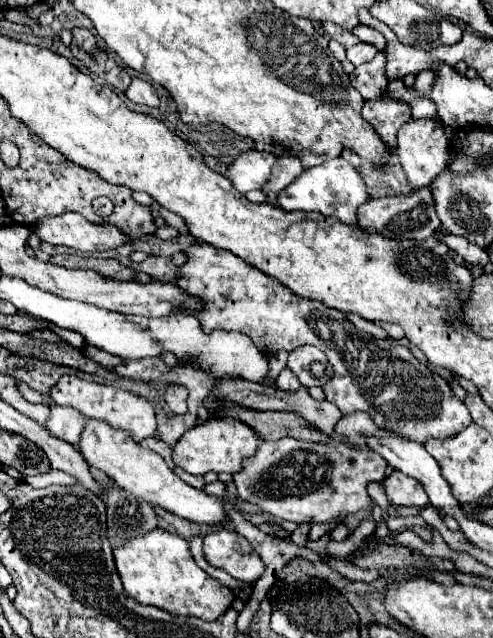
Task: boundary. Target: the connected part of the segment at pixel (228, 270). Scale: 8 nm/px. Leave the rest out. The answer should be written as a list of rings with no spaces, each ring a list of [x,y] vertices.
[[[196,245],[184,251],[188,255],[188,261],[178,267],[178,287],[184,287],[188,295],[198,295],[204,299],[204,313],[196,315],[200,319],[202,331],[210,333],[214,329],[222,331],[236,331],[244,333],[252,339],[252,343],[262,353],[274,353],[274,351],[294,351],[296,347],[308,343],[318,347],[330,361],[334,375],[332,379],[322,387],[328,401],[332,401],[344,415],[352,411],[368,411],[378,427],[400,431],[400,435],[422,443],[428,437],[446,439],[462,429],[466,429],[472,423],[472,417],[466,409],[466,405],[452,393],[450,385],[436,377],[424,363],[414,359],[408,347],[394,345],[392,341],[380,341],[374,339],[368,333],[358,331],[348,319],[346,313],[338,309],[330,309],[320,301],[302,299],[294,295],[286,285],[282,285],[278,279],[264,275],[260,269],[244,263],[244,259],[238,259],[230,251],[222,251],[210,245]]]

